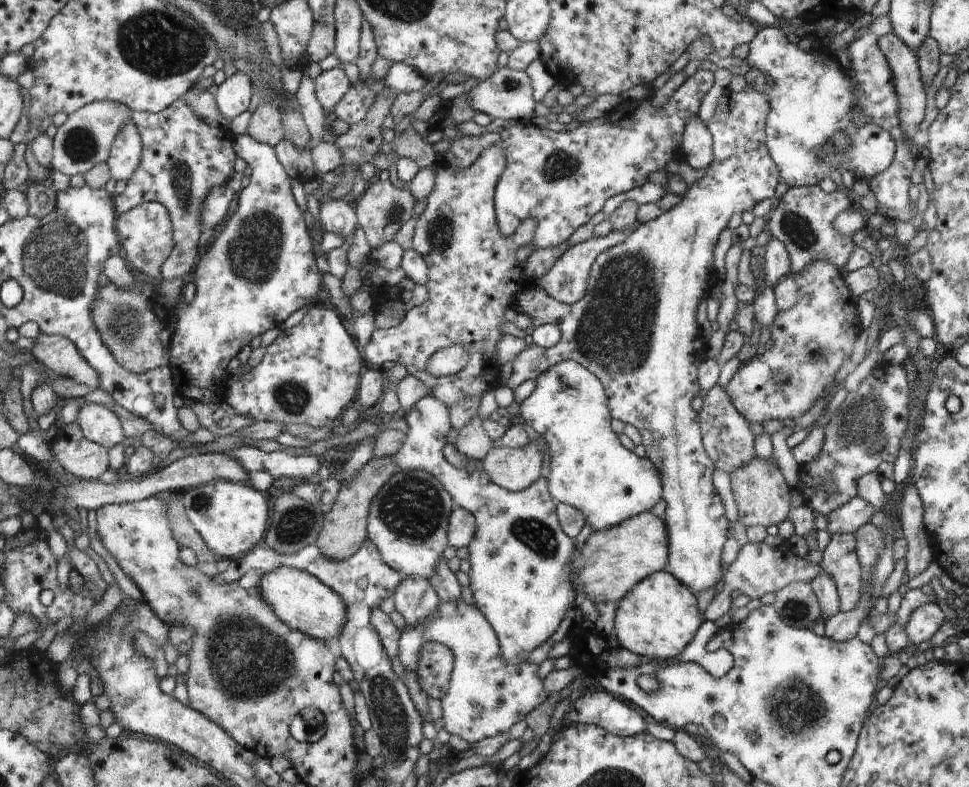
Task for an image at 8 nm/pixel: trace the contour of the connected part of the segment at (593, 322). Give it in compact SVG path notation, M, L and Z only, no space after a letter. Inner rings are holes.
M747 86L744 91L741 92L728 90L719 98L716 114L714 114L714 117L709 123L706 123L708 130L713 136L714 157L707 174L702 179L693 183L691 188L688 188L686 194L681 197L683 200L681 200L676 207L661 214L656 219L640 224L622 244L610 247L608 250L603 250L595 258L594 264L591 266L586 294L578 302L571 305L560 303L547 293L546 288L537 287L536 285L526 287L524 290L516 293L515 301L512 306L513 310L517 313L528 314L530 322L532 322L532 328L542 326L545 323L556 325L560 329L561 337L558 344L551 347L544 348L538 346L536 343L528 345L513 360L513 369L510 378L502 379L500 377L499 380L500 385L514 391L515 388L520 386L525 380L536 380L540 374L545 373L551 366L558 364L560 361L570 359L579 362L584 368L587 368L594 376L600 379L607 394L611 418L621 420L626 425L631 424L639 430L642 437L642 446L644 446L644 450L646 451L646 458L655 464L655 468L659 472L662 483L661 499L664 500L664 504L666 504L663 523L667 530L668 560L664 570L673 574L679 581L682 581L682 584L685 584L687 589L690 589L691 593L694 593L695 596L697 596L701 590L708 590L708 588L716 586L716 583L720 580L720 575L725 568L724 562L721 559L722 547L726 544L726 540L728 540L730 536L728 534L729 520L726 518L725 506L713 483L713 472L716 466L705 451L699 425L699 416L698 413L692 409L692 405L690 405L692 399L698 396L698 391L701 389L697 379L697 368L706 356L706 341L702 336L698 336L698 332L702 332L702 328L700 328L697 323L696 314L698 305L704 298L710 295L712 285L718 280L717 268L714 266L713 250L718 242L719 234L727 227L727 223L732 214L743 213L745 210L753 209L755 204L766 199L775 200L774 190L776 190L778 183L782 181L780 169L770 156L765 135L766 121L770 107L767 93L758 93L756 90L753 90L751 86Z

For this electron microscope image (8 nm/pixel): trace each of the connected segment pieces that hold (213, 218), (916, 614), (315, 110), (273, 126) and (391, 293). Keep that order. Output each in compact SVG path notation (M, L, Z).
M226 183L213 186L209 197L203 203L202 231L215 228L217 224L226 220L226 216L230 216L236 204L237 195Z
M924 603L917 607L906 623L908 640L918 646L920 642L932 638L944 622L949 619L942 603Z
M302 75L300 86L295 93L300 112L311 134L313 145L329 138L324 128L327 114L325 108L318 102L315 93L315 80L308 75Z
M262 101L251 114L247 134L262 144L275 147L285 138L281 112L273 102Z
M398 285L391 287L370 288L374 300L374 326L376 329L387 329L401 323L405 316L404 301L401 298L402 288Z

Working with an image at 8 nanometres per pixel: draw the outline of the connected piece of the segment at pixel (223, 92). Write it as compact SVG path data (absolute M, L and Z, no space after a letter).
M236 71L218 85L216 106L222 116L232 120L248 110L252 98L252 80L243 71Z

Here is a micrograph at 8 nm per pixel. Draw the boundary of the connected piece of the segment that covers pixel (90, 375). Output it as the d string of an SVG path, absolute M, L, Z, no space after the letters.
M42 333L36 339L33 349L29 352L40 364L47 366L59 377L70 378L75 383L86 384L90 388L98 388L98 373L87 360L84 360L73 342L62 335L43 335Z

